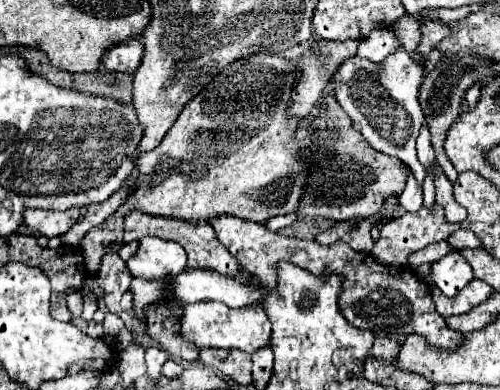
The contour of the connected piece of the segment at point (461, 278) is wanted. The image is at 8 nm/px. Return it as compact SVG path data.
M453 250L439 262L433 262L431 278L445 296L453 298L469 284L469 280L473 280L473 272L471 266L461 258L461 254Z

